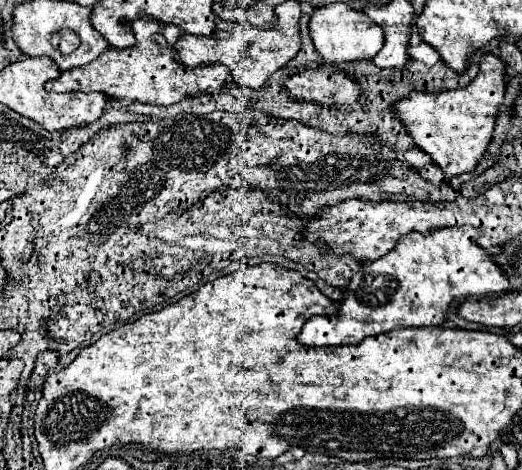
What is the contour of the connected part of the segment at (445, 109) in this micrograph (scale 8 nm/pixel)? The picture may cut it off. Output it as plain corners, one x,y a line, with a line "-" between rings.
484,55
478,75
464,89
426,93
410,91
408,97
392,105
394,115
402,121
416,147
432,157
446,177
468,173
482,159
494,131
498,105
504,99
504,63
494,55

